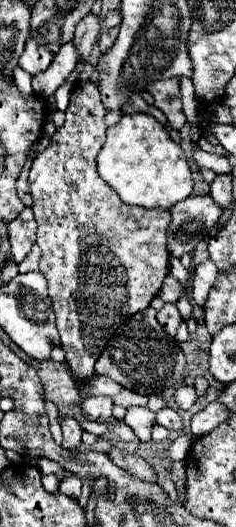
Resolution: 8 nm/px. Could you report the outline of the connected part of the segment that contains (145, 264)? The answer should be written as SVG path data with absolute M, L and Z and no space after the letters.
M78 81L70 93L64 125L56 129L50 145L36 153L28 179L30 195L34 199L32 211L38 221L36 243L42 249L40 271L48 281L48 295L56 313L56 327L60 331L66 365L72 377L90 377L90 373L94 373L94 363L114 335L114 329L118 329L118 319L126 319L150 305L168 275L170 259L166 251L170 213L164 209L126 205L120 201L114 189L110 189L106 181L98 177L96 157L106 139L104 115L106 109L98 97L96 85L92 81Z

